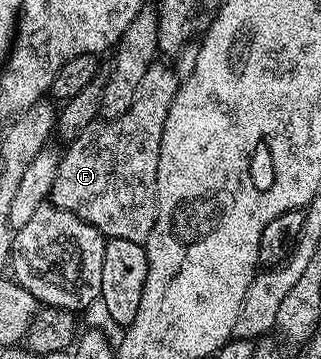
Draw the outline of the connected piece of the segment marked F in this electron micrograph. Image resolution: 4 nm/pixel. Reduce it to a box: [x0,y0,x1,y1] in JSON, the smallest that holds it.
[49,65,180,244]

